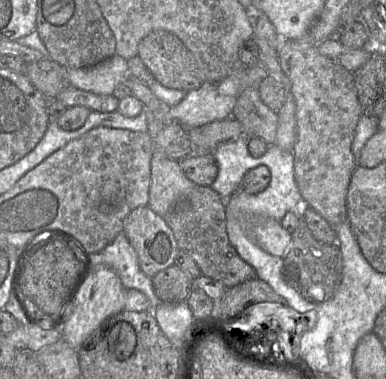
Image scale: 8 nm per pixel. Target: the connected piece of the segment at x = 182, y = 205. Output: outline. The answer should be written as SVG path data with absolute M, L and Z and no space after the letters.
M195 186L163 218L171 228L179 249L194 260L203 276L221 282L226 288L257 277L254 268L231 245L226 230L226 201L211 187Z

